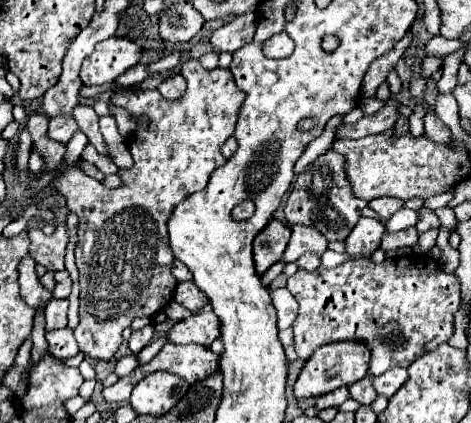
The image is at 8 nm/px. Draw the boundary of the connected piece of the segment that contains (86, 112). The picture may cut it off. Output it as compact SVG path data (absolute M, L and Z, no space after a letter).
M78 104L78 108L74 110L74 118L80 126L80 130L88 136L90 144L100 152L100 154L106 154L108 156L108 148L106 148L106 142L98 130L98 114L94 112L92 106L88 104Z

